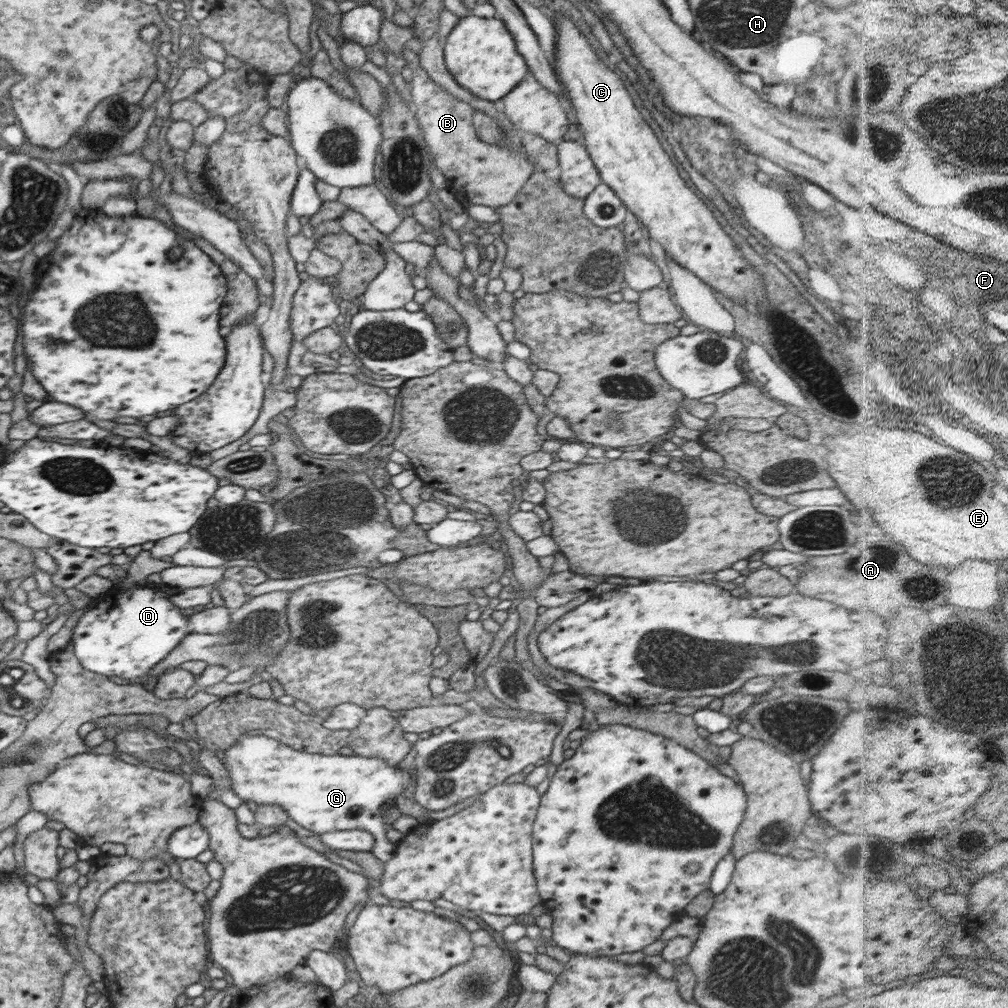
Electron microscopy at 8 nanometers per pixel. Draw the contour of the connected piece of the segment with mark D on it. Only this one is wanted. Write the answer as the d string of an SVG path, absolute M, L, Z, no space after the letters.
M167 585L132 589L113 590L107 595L100 596L98 605L87 611L80 617L80 621L74 628L71 637L74 644L74 655L81 666L96 674L107 677L118 676L124 678L127 684L144 684L150 678L151 671L162 661L174 648L178 647L181 640L191 632L187 617L182 615L180 608L176 607L169 598L182 592L180 589Z

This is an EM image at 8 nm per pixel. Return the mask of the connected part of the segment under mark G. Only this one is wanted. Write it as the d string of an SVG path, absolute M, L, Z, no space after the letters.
M262 732L246 733L224 753L223 765L231 778L232 791L243 803L252 801L257 805L280 806L287 811L292 820L316 834L338 830L366 830L374 835L375 846L372 853L382 862L390 860L395 854L395 845L388 842L387 823L382 815L383 808L412 784L412 776L398 768L398 764L388 766L386 760L378 756L348 754L348 750L336 755L320 755L291 749L281 741L269 738Z

